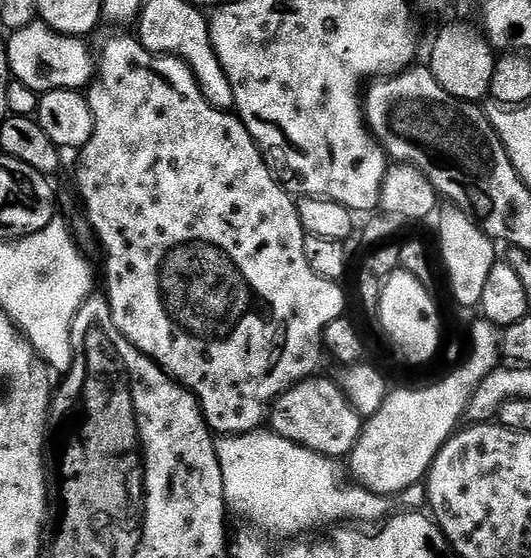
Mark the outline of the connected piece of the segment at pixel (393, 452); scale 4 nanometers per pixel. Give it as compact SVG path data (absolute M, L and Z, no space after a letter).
M486 318L479 321L471 328L471 353L467 361L456 372L448 374L444 380L431 384L428 388L399 388L388 391L385 402L377 414L366 417L363 430L359 434L359 441L349 457L349 470L355 474L354 479L370 492L376 492L379 496L401 494L406 488L416 487L426 477L431 469L431 463L437 458L437 454L445 446L445 442L455 435L460 427L459 419L468 415L468 408L474 392L491 371L501 364L501 332L496 325Z

